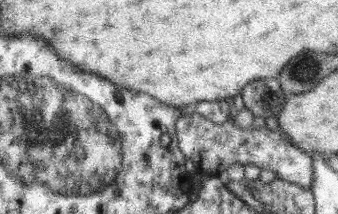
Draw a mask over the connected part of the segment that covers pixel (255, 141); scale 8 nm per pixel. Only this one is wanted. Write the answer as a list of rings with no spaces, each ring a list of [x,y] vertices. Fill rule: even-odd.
[[[232,109],[229,120],[223,125],[215,124],[212,120],[195,112],[183,114],[178,118],[176,133],[179,149],[197,166],[198,173],[217,175],[235,163],[255,164],[260,169],[272,170],[279,178],[287,179],[303,188],[312,189],[313,160],[309,155],[295,148],[291,144],[291,139],[286,137],[279,127],[274,130],[269,130],[266,126],[242,129],[235,124],[234,115],[235,110]]]

